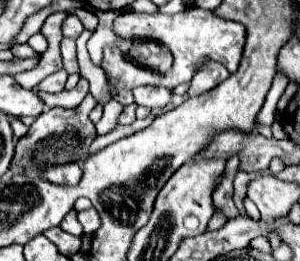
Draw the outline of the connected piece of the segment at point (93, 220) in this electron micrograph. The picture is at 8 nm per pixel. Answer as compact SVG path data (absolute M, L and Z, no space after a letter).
M90 208L90 210L84 210L84 212L78 212L78 218L80 218L80 224L84 226L84 234L94 234L98 228L100 228L100 216L96 212L96 208Z

